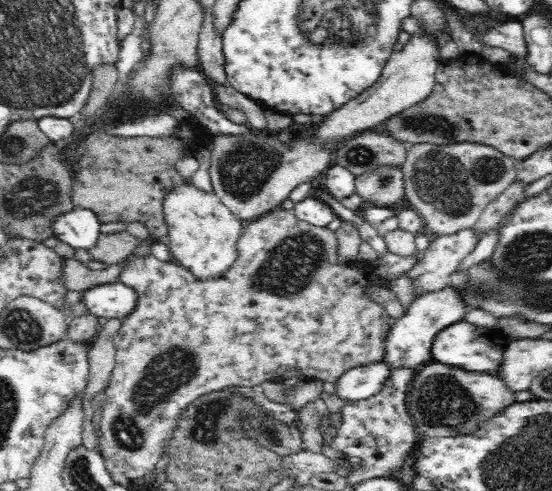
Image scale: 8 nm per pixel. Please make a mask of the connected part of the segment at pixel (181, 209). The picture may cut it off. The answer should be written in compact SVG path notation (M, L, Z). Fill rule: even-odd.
M183 184L167 193L165 205L166 244L173 261L203 282L221 278L227 269L233 267L238 259L243 223L221 203L215 193L200 190L193 184Z

